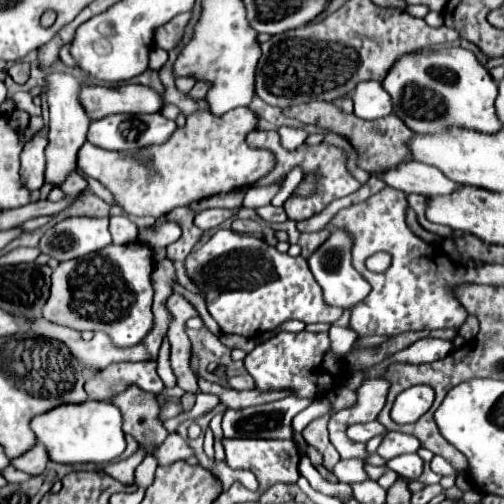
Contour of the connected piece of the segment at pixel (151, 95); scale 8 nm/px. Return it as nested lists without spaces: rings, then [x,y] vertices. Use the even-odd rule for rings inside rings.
[[[119,84],[119,86],[83,86],[81,106],[91,120],[109,114],[145,114],[159,112],[163,98],[147,86]]]

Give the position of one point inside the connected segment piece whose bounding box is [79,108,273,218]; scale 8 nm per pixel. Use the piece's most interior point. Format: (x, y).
(208, 156)

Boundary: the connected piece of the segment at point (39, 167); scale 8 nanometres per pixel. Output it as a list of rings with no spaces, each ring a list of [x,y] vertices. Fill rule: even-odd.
[[[45,136],[31,138],[21,152],[21,180],[27,190],[39,190],[43,186],[43,174],[45,174]]]

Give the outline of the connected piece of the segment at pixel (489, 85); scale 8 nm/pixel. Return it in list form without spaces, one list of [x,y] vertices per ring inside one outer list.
[[[443,48],[431,52],[403,54],[393,62],[393,72],[383,80],[383,88],[393,100],[393,112],[419,134],[441,132],[447,126],[465,126],[485,134],[501,130],[495,114],[497,84],[465,48]]]

